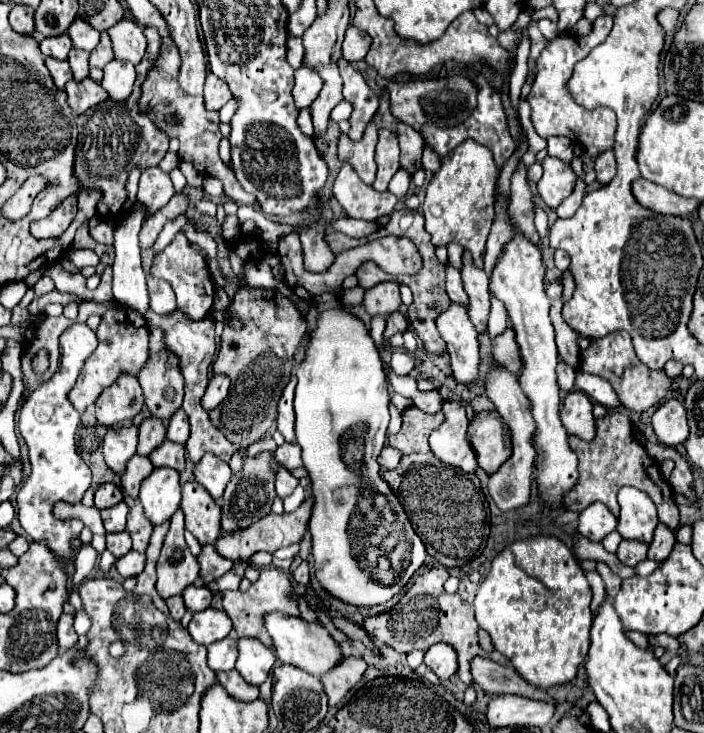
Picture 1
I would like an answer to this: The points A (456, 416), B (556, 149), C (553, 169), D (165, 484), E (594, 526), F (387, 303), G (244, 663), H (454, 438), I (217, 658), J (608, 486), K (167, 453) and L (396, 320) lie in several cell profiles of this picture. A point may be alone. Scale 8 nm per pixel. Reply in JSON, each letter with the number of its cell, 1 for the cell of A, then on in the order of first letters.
{"A":1,"B":2,"C":3,"D":4,"E":5,"F":6,"G":7,"H":1,"I":8,"J":9,"K":10,"L":11}

